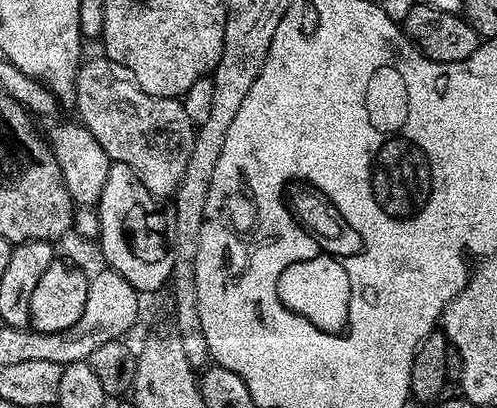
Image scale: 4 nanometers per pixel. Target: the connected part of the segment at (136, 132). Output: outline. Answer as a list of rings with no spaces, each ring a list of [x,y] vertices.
[[[99,57],[100,59],[85,58],[80,64],[80,72],[76,74],[76,102],[74,110],[77,111],[79,122],[102,145],[112,163],[125,163],[134,169],[134,173],[146,185],[146,189],[157,200],[175,196],[176,186],[182,181],[182,173],[186,173],[186,161],[190,161],[190,153],[194,149],[196,140],[196,127],[186,117],[186,109],[179,98],[159,99],[143,91],[135,79],[128,74],[121,63],[113,59]]]

